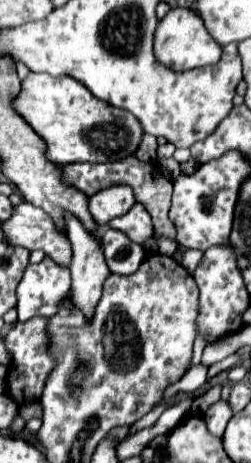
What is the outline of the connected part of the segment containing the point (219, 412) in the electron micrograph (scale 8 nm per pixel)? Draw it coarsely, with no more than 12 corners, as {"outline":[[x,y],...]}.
{"outline":[[216,401],[204,413],[210,433],[218,437],[232,413],[228,401]]}

